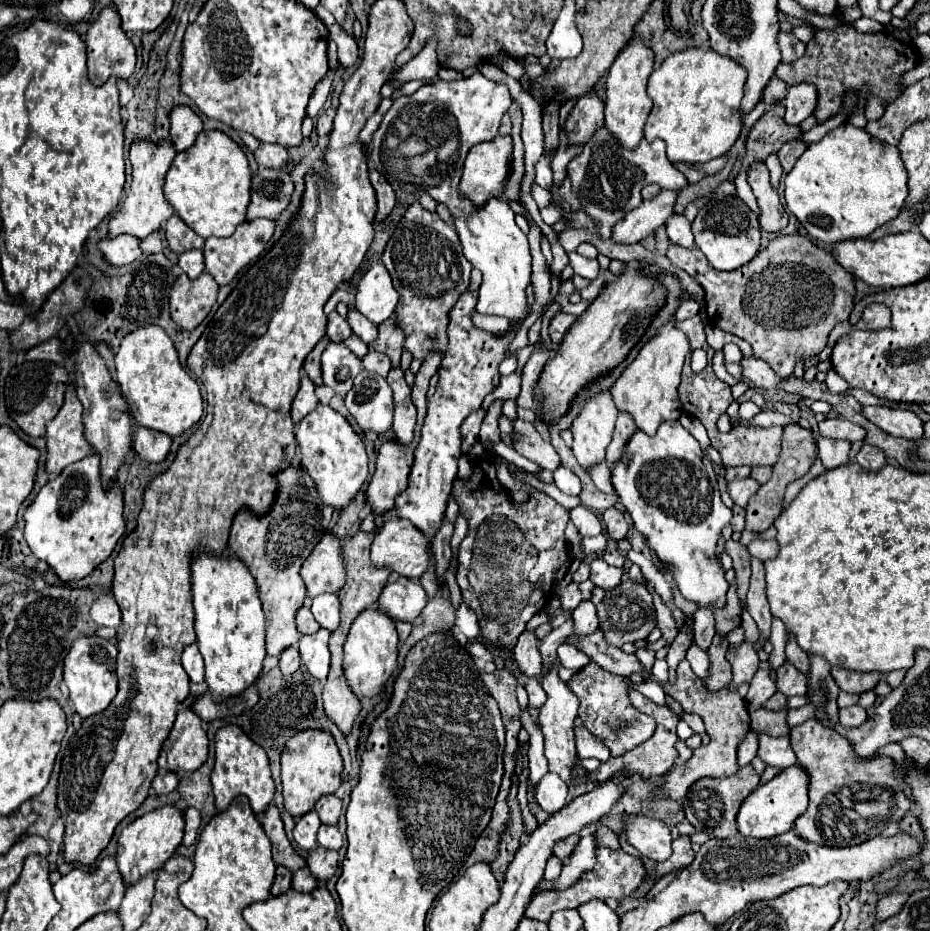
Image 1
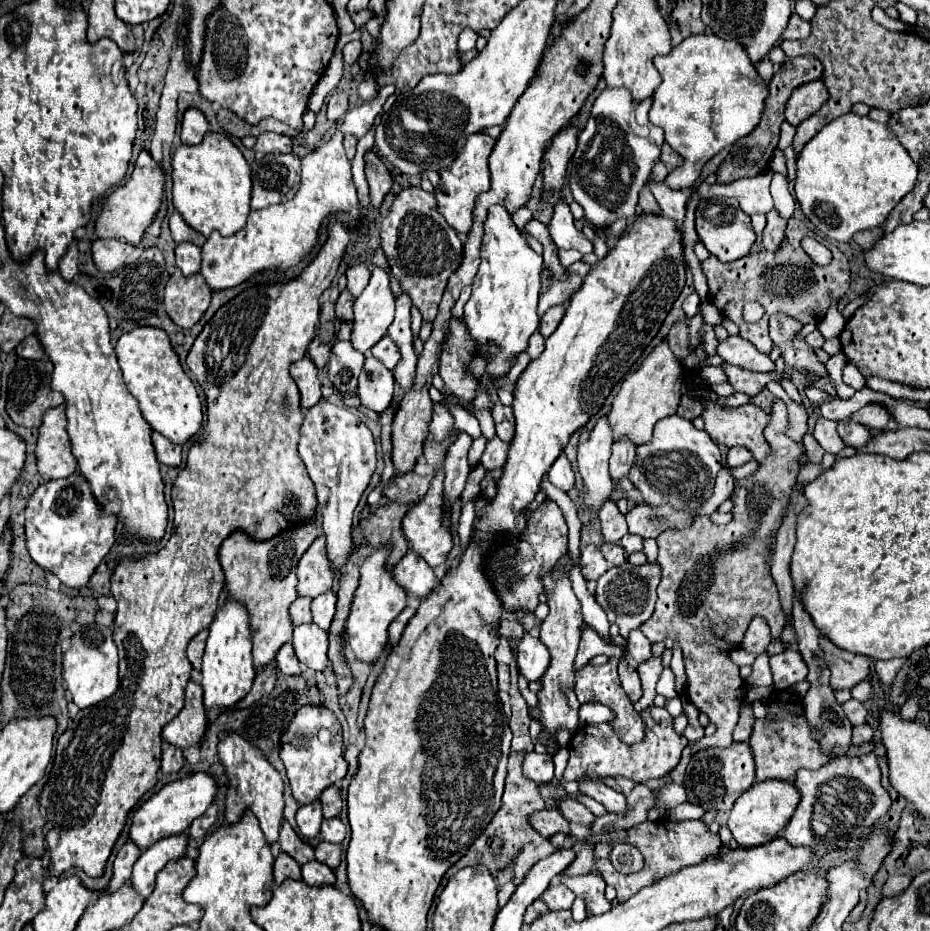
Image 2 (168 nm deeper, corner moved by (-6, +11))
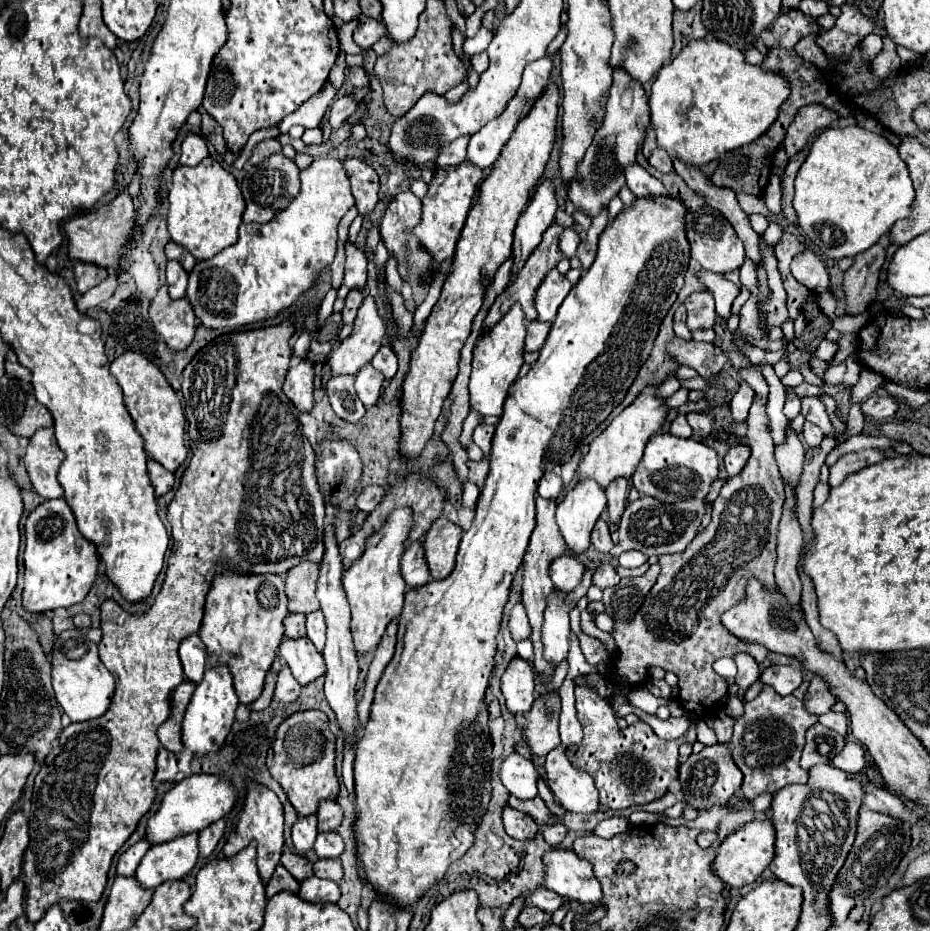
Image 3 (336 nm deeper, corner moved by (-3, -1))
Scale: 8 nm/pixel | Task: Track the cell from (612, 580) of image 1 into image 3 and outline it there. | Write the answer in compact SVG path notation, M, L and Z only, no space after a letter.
M560 556L550 566L550 578L554 586L564 592L574 590L580 584L584 572L586 572L586 566L572 556Z

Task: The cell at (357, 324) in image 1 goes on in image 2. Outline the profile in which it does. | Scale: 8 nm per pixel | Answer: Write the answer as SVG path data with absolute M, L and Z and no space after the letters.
M353 264L347 268L347 288L351 290L351 294L357 298L363 288L367 286L371 276L371 268L367 264Z

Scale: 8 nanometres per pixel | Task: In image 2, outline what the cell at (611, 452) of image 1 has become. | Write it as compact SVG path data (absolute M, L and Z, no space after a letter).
M627 440L613 444L613 454L609 458L609 474L611 474L613 482L617 482L629 474L631 466L633 466L633 458L635 458L633 444L627 444Z

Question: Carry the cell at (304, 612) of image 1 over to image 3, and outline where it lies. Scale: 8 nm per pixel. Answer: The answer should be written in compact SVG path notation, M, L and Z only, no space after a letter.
M288 614L284 618L284 636L286 638L302 638L304 636L304 620L306 616L304 614Z

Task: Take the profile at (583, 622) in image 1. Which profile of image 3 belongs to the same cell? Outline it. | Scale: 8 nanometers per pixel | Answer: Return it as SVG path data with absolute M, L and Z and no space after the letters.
M558 690L538 698L532 710L526 714L528 726L524 728L524 736L530 744L532 754L546 756L552 748L560 746L558 734L558 716L560 716L560 696Z

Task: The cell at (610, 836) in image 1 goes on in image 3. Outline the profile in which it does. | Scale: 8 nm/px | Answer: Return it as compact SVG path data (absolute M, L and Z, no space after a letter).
M510 796L510 802L508 802L512 808L532 816L540 826L542 824L552 824L554 822L554 814L550 812L550 808L544 804L544 800L540 796L532 798L532 800L518 800L514 796Z

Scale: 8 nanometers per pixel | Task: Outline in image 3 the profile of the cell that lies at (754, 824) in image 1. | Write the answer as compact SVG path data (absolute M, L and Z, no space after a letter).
M768 816L754 818L744 828L738 828L732 832L732 836L726 836L718 848L718 856L714 860L714 870L720 880L730 888L742 888L744 884L754 882L766 866L770 866L774 858L774 842L776 842L776 830L772 828L772 820Z

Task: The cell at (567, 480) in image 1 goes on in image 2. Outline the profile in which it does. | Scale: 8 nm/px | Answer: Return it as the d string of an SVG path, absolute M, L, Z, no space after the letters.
M561 454L555 460L555 464L549 468L547 476L549 476L549 482L555 484L563 492L571 492L575 488L575 474L573 474L573 468L565 454Z

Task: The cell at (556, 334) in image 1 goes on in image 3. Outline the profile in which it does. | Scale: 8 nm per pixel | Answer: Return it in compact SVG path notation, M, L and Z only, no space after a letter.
M532 320L528 324L528 334L526 334L526 352L538 352L546 338L548 338L548 332L550 332L550 322L538 322L538 320Z

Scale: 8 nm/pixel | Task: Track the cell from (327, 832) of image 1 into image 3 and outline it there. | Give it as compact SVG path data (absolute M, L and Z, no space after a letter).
M338 832L318 834L314 850L316 850L318 858L338 858L344 852L344 842L338 836Z

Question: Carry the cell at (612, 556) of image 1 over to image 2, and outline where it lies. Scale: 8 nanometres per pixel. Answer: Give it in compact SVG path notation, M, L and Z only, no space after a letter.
M605 542L605 544L599 546L599 550L605 556L605 560L609 562L609 566L621 566L625 562L625 552L623 552L623 548L619 544Z

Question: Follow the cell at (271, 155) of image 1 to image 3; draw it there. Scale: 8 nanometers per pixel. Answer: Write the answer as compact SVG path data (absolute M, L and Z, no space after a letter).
M262 140L256 144L256 148L252 150L252 156L250 156L250 164L260 164L264 162L268 156L276 154L276 152L282 152L282 146L278 140Z

